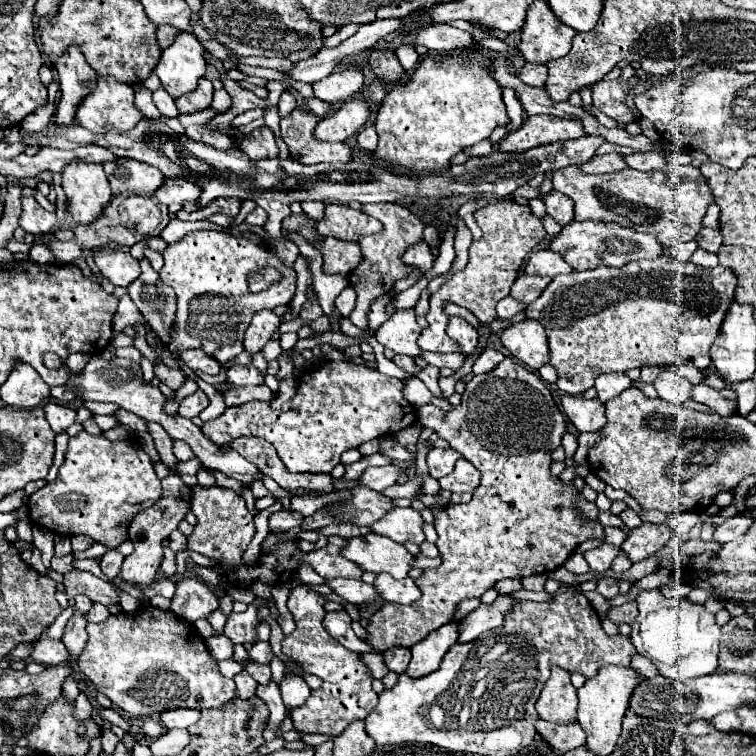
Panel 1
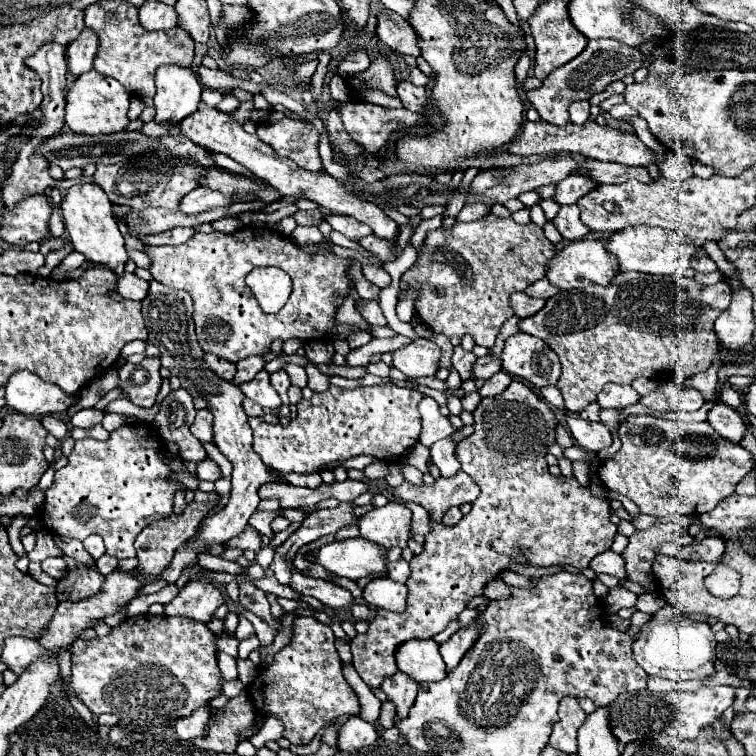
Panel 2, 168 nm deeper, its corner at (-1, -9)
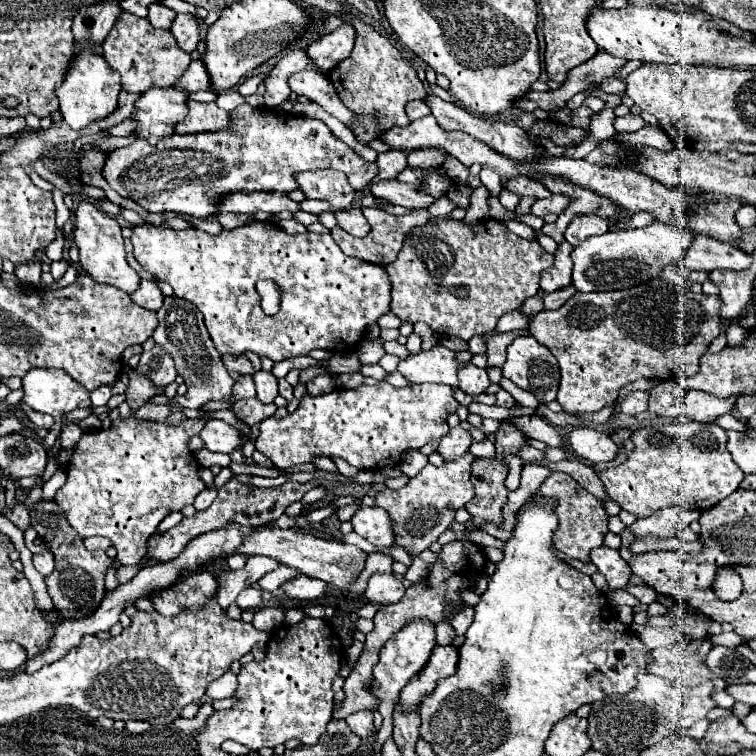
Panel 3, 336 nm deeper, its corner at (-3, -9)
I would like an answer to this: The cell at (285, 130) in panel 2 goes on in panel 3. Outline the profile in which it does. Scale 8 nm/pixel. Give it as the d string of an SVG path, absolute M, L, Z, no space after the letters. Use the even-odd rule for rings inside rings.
M241 104L229 112L229 118L229 128L219 132L199 132L187 136L173 134L167 136L167 140L161 140L157 146L149 146L145 140L135 140L127 148L119 148L109 154L103 176L119 196L137 202L149 212L181 212L197 218L215 214L215 206L231 192L293 192L299 188L295 174L305 170L339 170L347 174L349 184L357 192L365 190L377 176L377 164L359 156L321 120L301 118L287 112L273 112L269 108L253 108L249 104Z

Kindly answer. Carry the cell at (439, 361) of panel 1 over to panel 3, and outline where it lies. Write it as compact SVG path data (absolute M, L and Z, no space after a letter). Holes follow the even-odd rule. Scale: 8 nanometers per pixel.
M527 330L521 332L507 332L507 334L495 334L487 340L487 366L501 366L505 362L505 350L515 340L515 336L527 336Z

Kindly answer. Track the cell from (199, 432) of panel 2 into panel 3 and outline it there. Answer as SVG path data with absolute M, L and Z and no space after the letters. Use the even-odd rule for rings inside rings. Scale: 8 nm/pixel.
M209 420L199 436L203 438L205 448L211 452L231 454L243 446L243 436L239 436L239 430L223 420Z

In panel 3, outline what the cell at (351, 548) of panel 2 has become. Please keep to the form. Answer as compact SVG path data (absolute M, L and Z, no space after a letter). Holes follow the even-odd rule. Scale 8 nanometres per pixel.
M263 526L259 530L251 532L249 536L245 536L241 546L233 554L269 556L283 566L299 570L305 576L333 584L347 598L349 598L349 584L363 572L365 558L367 558L367 554L363 550L359 550L357 546L351 546L351 544L339 544L337 540L323 540L315 534L297 532L293 528L281 530L281 528L269 528L269 526Z

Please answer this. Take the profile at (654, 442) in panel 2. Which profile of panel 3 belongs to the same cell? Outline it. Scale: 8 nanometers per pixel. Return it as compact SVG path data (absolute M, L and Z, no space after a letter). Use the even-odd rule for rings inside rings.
M663 424L635 430L633 452L619 466L597 472L609 500L637 518L665 506L709 510L739 488L743 472L735 468L727 450L727 432L717 424Z

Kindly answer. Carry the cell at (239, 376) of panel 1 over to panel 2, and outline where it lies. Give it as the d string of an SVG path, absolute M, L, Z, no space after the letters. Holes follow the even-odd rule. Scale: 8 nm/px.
M261 370L253 380L239 384L239 390L253 402L257 402L259 406L263 406L265 410L269 408L279 408L281 406L281 398L275 392L275 388L269 382L269 374L265 370Z

